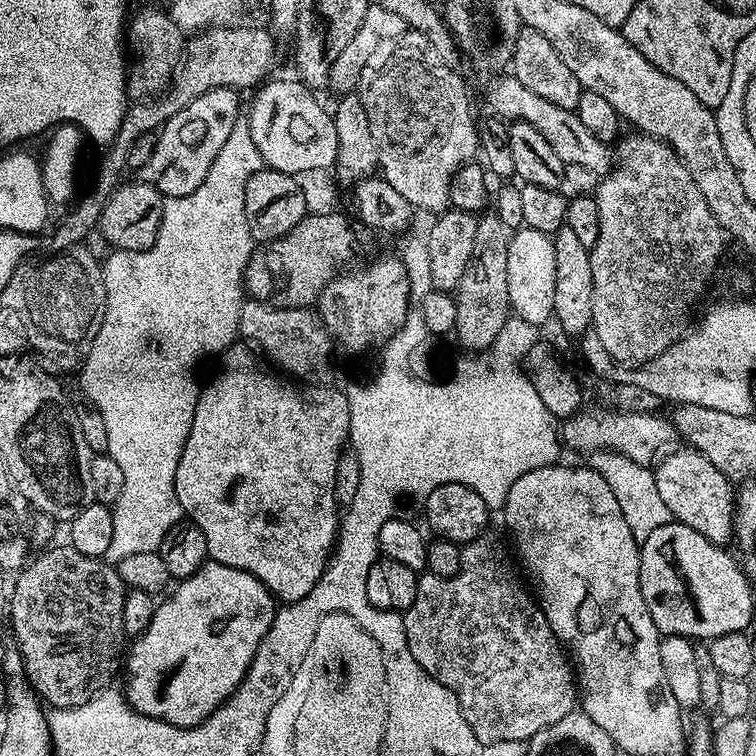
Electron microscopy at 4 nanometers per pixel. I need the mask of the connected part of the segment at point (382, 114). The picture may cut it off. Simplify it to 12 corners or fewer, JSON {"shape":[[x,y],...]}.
{"shape":[[405,31],[362,70],[384,180],[449,207],[478,152],[463,78]]}

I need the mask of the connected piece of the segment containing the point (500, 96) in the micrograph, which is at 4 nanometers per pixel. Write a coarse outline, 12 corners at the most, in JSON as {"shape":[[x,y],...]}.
{"shape":[[500,74],[488,104],[508,122],[532,124],[564,165],[597,174],[613,149],[573,109],[554,106]]}

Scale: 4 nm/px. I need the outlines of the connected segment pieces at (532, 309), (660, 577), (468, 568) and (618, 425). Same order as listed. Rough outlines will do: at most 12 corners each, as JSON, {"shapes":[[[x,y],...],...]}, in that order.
{"shapes":[[[523,226],[506,250],[515,319],[553,319],[554,242]],[[685,524],[640,544],[661,637],[745,631],[754,589],[727,547]],[[463,545],[402,612],[414,662],[478,739],[527,742],[578,704],[510,552]],[[581,410],[561,441],[585,454],[611,446],[652,466],[678,434],[659,413]]]}

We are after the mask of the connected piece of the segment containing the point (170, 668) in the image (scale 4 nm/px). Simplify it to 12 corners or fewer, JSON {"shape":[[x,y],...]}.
{"shape":[[213,559],[126,652],[138,714],[193,728],[246,678],[278,604]]}

